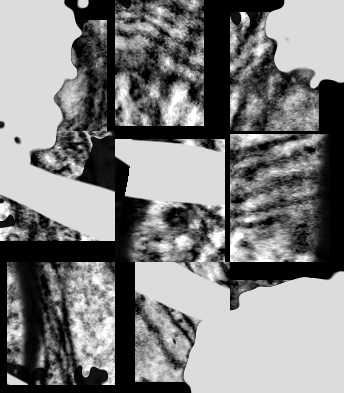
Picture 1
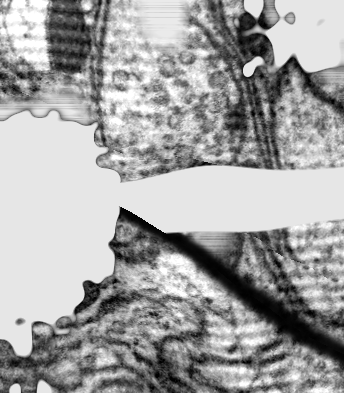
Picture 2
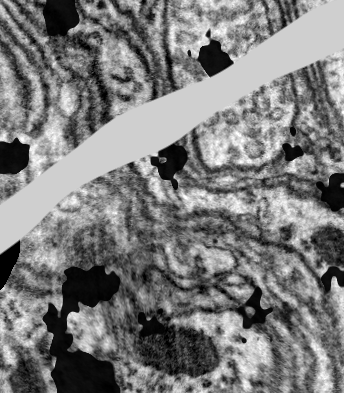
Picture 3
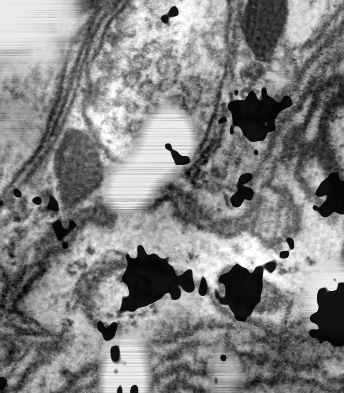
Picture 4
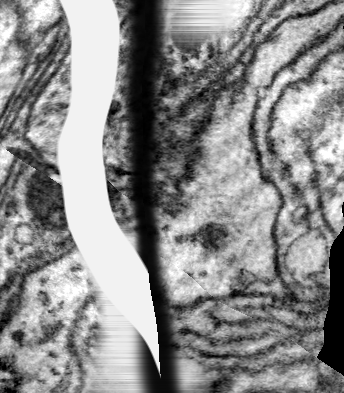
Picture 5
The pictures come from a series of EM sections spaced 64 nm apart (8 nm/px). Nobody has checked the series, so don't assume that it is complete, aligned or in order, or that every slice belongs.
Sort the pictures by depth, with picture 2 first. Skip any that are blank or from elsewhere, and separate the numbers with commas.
2, 4, 5, 1, 3

